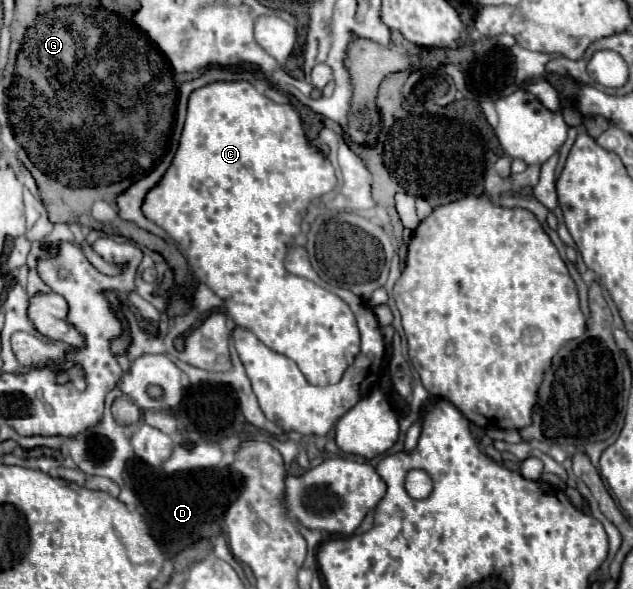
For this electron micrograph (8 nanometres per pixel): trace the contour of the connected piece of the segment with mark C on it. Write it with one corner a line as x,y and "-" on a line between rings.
241,80
241,82
215,82
209,86
201,87
193,91
189,98
189,112
187,112
185,120
185,128
181,134
181,142
177,148
177,154
173,158
173,164
169,166
167,174
163,176
163,180
147,194
145,204
143,204
143,212
147,218
155,220
175,242
179,242
183,246
183,252
187,256
187,262
191,266
193,276
207,284
223,302
227,308
227,316
235,322
235,326
247,328
251,330
265,346
269,346
271,350
289,356
299,370
305,374
309,384
315,386
329,386
329,384
337,384
343,376
343,372
353,364
357,352
359,352
359,330
357,330
357,322
355,316
351,312
351,308
347,306
347,302
343,302
339,296
335,296
333,292
317,286
315,282
307,280
307,278
299,278
295,274
289,274
283,266
283,258
287,254
287,244
291,244
293,236
299,234
299,226
301,220
305,216
305,210
309,206
309,202
313,198
323,196
325,192
331,192
337,184
335,178
335,170
333,166
323,158
323,154
319,150
315,150
303,132
303,124
299,114
295,112
295,108
291,104
275,104
271,102
267,96
259,94
249,82

